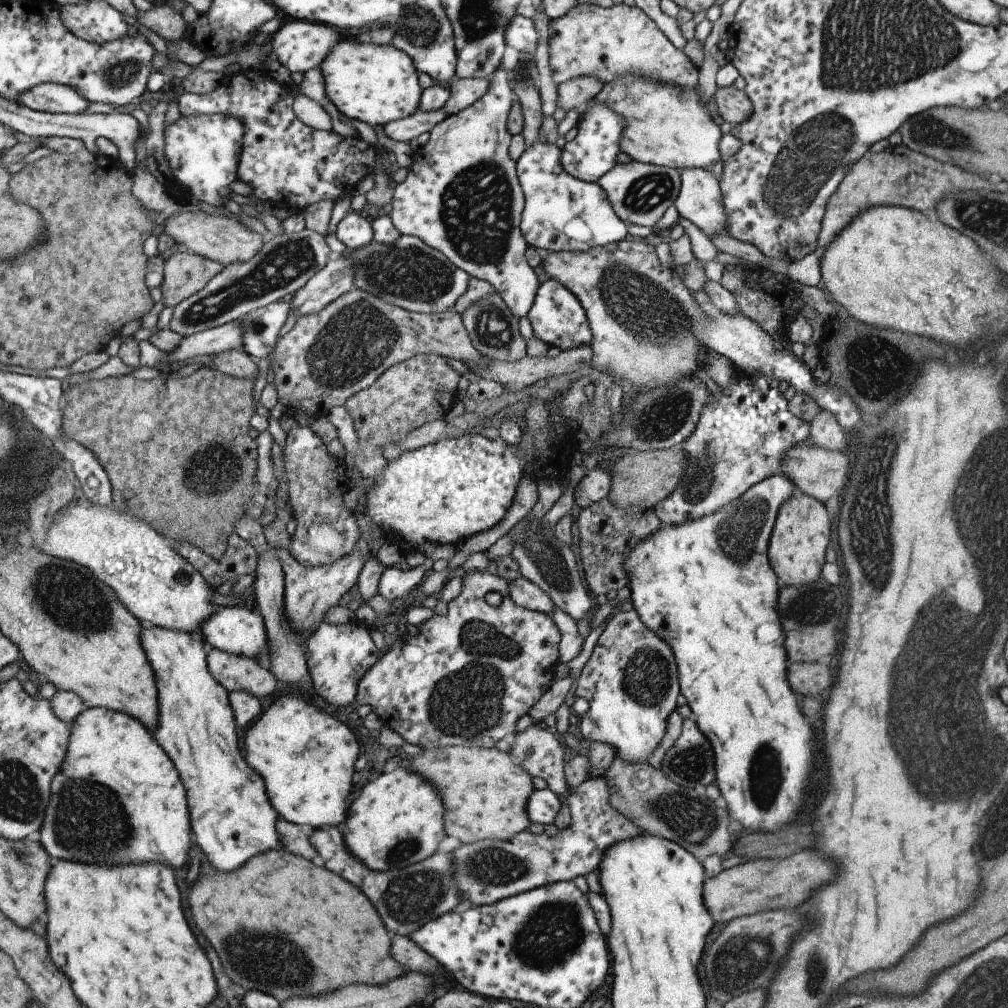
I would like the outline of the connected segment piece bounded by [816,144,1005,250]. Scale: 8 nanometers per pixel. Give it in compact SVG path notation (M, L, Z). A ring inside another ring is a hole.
M903 144L888 146L881 152L871 153L865 150L863 156L857 160L851 170L841 179L839 186L828 198L824 215L820 222L817 248L822 248L851 220L853 215L873 205L899 205L913 208L913 210L931 210L934 204L942 197L945 191L954 191L959 188L973 188L973 190L1005 190L1003 182L991 186L985 177L962 171L951 163L942 163L939 160L913 152ZM913 172L917 185L907 186L905 176Z

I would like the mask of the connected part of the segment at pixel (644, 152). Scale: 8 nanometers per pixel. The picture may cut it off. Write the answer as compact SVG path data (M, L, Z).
M631 71L629 75L616 77L612 83L603 85L592 100L604 104L624 120L618 150L634 161L677 170L693 167L709 170L712 162L722 160L717 151L721 137L719 125L715 124L717 119L709 117L708 107L701 107L695 87L687 92L674 85L669 88L673 92L662 83L635 79Z

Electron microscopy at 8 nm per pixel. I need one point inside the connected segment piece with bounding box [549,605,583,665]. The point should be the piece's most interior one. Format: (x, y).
(569, 646)

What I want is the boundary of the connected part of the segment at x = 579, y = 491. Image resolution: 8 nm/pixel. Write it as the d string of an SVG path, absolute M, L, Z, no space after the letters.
M599 466L584 470L583 476L575 484L572 492L573 502L583 509L592 502L602 499L609 490L610 477L608 470L603 470Z

